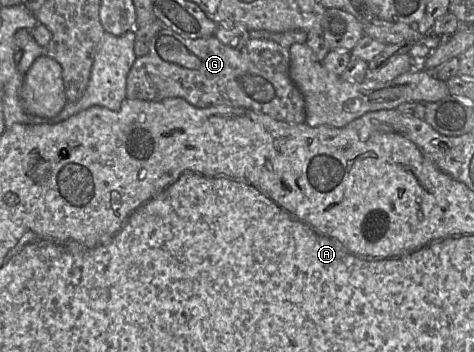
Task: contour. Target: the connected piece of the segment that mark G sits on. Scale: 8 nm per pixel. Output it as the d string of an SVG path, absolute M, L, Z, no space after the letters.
M168 28L161 29L150 41L149 53L137 57L127 76L126 98L161 101L183 98L197 108L230 106L253 110L289 124L302 124L306 120L305 99L290 77L290 51L280 44L251 38L240 49L227 46L215 36L184 38Z

